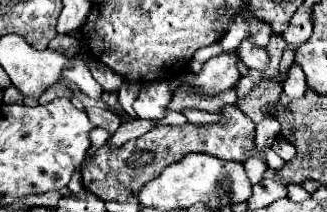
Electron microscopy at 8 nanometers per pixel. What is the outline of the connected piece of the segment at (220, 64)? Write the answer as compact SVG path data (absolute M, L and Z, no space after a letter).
M229 51L229 53L221 53L213 59L209 59L201 73L191 75L191 81L205 93L205 95L219 95L225 89L231 89L237 81L239 81L239 67L237 63L241 61L241 57L237 55L237 51Z

